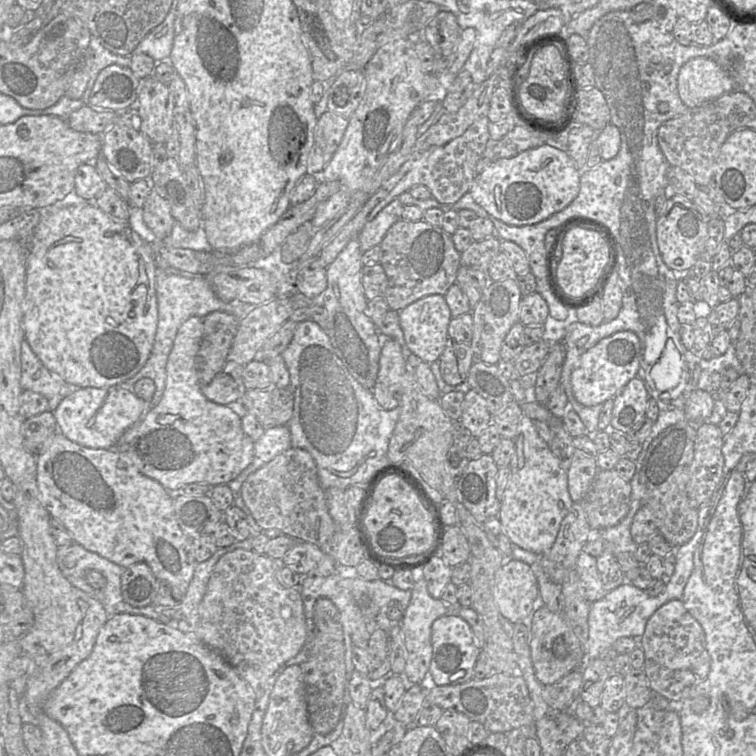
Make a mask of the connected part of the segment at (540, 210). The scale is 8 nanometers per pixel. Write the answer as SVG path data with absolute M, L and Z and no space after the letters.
M543 143L513 157L494 160L476 175L469 193L483 209L506 224L536 224L561 211L576 198L581 174L566 151Z

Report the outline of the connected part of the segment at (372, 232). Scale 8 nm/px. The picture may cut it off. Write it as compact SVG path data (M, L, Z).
M395 199L364 225L357 237L361 254L381 244L391 226L401 220L403 207L404 205Z

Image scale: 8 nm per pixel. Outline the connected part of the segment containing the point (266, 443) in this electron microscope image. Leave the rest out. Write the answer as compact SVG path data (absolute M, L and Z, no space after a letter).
M287 425L267 427L263 435L254 441L251 463L235 479L227 483L234 497L240 493L243 482L251 473L291 446L291 432Z

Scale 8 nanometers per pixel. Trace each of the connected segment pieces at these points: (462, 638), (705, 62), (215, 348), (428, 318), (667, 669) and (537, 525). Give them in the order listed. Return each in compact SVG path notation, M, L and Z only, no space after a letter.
M456 613L436 619L431 628L432 659L423 687L458 685L473 679L473 670L481 653L471 626Z
M695 58L678 75L678 93L689 108L698 108L736 89L734 80L713 60Z
M214 311L202 318L203 335L196 356L196 370L201 386L221 371L235 336L238 321L229 313Z
M425 296L398 311L398 314L407 348L424 362L438 361L448 342L448 326L453 317L444 296Z
M671 600L648 619L639 639L644 651L643 670L652 692L669 701L684 699L689 687L704 681L710 670L710 655L701 624L690 614L682 600Z
M523 415L514 439L515 455L497 515L504 533L513 545L544 554L555 542L563 518L573 505L568 491L567 470L560 466L549 445L539 436L534 422Z

